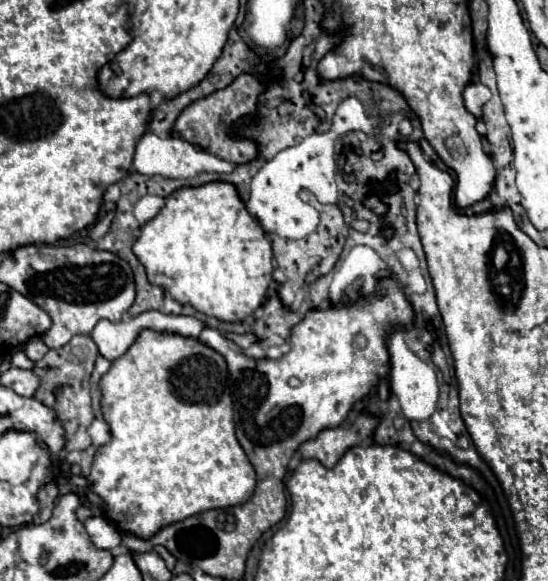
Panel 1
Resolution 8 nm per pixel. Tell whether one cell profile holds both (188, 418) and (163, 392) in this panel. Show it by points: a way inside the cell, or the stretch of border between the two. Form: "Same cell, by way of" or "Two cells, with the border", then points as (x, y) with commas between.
Same cell, by way of (173, 402)

